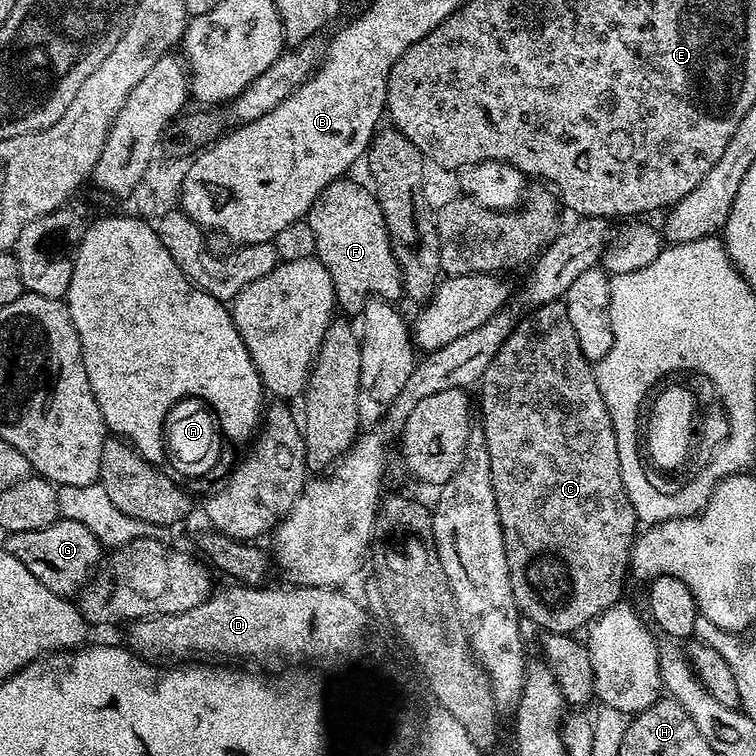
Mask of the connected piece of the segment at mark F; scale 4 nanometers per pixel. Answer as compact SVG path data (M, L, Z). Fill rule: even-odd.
M348 179L330 182L330 186L318 194L306 219L310 230L314 230L315 259L326 266L334 282L339 311L349 312L344 313L349 317L359 317L373 298L399 301L404 290L404 277L400 274L392 239L375 191Z

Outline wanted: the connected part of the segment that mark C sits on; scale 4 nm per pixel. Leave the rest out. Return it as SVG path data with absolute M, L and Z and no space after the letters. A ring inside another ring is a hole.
M563 302L541 304L533 307L531 312L532 316L526 317L525 320L523 317L517 323L510 338L502 342L502 350L494 354L494 362L486 366L486 374L480 379L478 385L480 391L478 420L486 434L486 448L490 454L490 478L498 502L498 518L504 527L506 558L510 566L510 586L514 590L516 608L525 621L533 620L538 627L545 628L543 630L545 633L576 634L583 624L591 625L608 608L621 603L624 575L625 578L629 575L632 546L638 535L638 521L634 506L624 490L618 458L618 438L614 434L614 422L610 418L610 410L606 410L602 390L598 390L593 365L584 357L578 346L578 334L574 334L574 326L570 322L570 314L566 306Z

